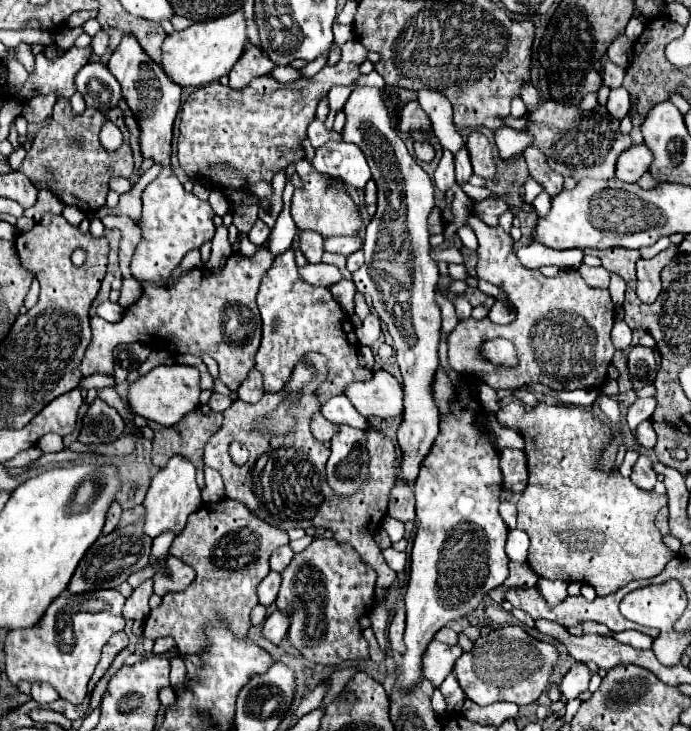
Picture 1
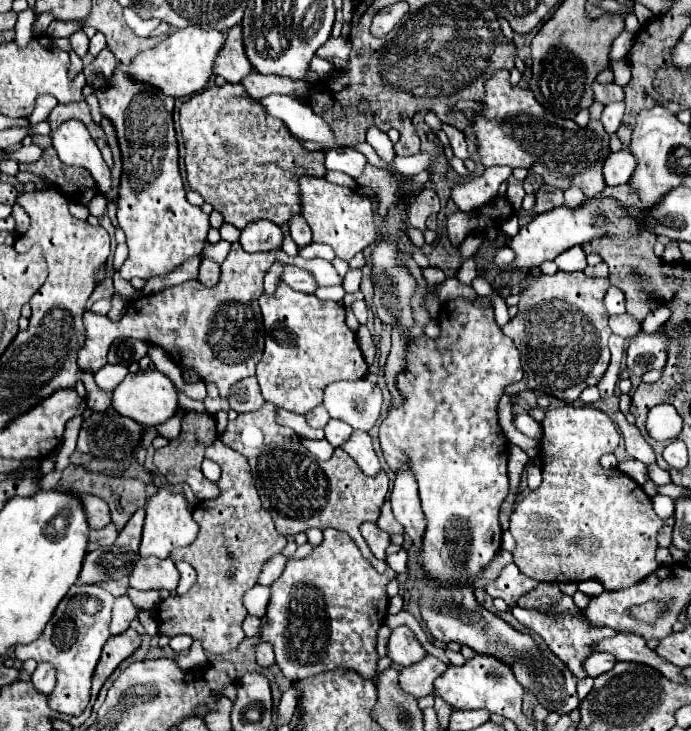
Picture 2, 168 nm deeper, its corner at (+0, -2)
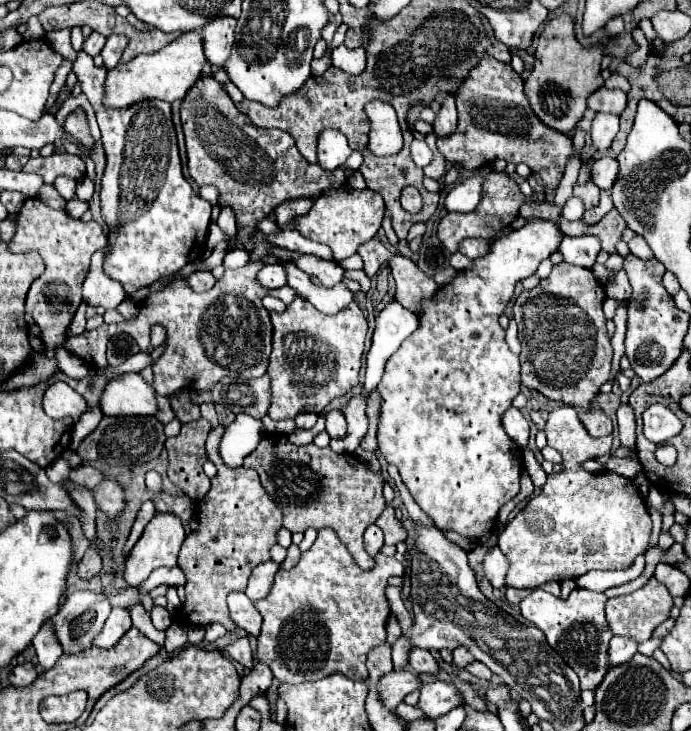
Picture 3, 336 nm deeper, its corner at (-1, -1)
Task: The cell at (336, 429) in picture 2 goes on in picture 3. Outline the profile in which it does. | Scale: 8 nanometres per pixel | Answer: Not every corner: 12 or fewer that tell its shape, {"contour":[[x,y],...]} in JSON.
{"contour":[[342,411],[326,413],[326,431],[332,439],[346,435]]}

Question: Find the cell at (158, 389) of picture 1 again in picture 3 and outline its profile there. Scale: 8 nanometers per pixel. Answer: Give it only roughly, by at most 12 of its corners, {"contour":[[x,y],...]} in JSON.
{"contour":[[140,373],[106,383],[100,411],[156,415],[156,391]]}

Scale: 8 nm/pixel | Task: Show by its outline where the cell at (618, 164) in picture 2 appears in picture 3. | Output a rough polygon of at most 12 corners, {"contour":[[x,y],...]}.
{"contour":[[602,157],[592,165],[592,181],[610,189],[618,177],[614,157]]}

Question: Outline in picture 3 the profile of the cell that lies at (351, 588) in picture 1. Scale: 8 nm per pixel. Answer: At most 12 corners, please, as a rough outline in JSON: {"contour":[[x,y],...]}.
{"contour":[[332,529],[268,597],[258,661],[280,683],[366,681],[396,557],[362,571]]}

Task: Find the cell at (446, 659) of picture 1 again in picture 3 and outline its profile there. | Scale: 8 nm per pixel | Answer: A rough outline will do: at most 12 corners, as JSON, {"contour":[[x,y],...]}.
{"contour":[[406,669],[378,681],[378,701],[394,709],[422,681]]}

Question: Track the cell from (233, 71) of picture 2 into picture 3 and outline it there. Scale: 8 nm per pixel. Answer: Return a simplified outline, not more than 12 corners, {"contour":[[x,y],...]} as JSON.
{"contour":[[232,17],[198,31],[210,65],[222,67],[234,45]]}

